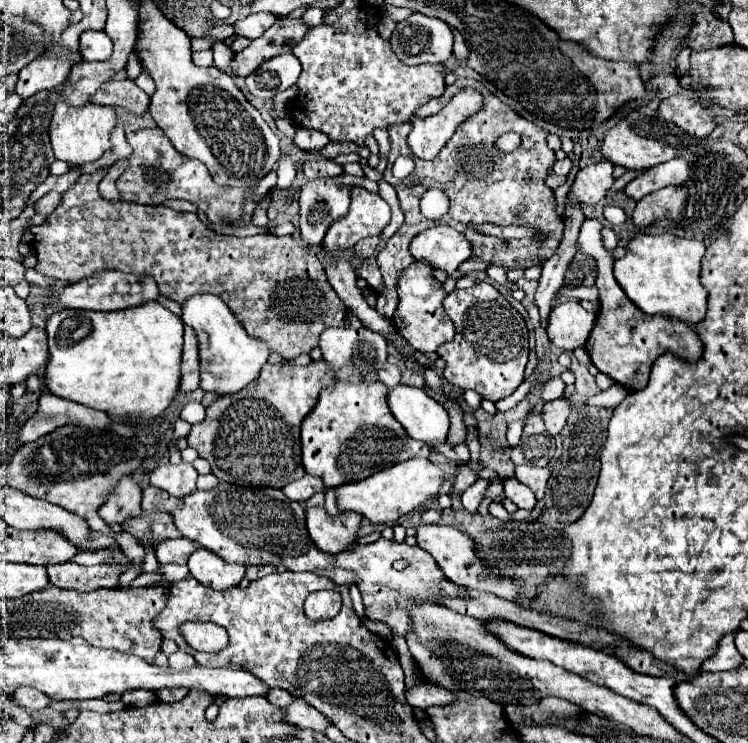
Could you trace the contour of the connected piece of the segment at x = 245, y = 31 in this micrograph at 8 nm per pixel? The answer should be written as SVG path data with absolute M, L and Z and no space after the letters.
M253 13L248 15L246 19L238 21L238 23L234 25L234 31L236 31L236 35L244 35L244 37L248 37L248 39L256 39L256 37L260 37L270 25L272 25L271 13Z

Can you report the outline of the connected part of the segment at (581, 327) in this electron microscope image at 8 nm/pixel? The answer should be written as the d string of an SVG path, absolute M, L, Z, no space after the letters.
M564 301L552 309L546 331L556 347L574 351L586 343L594 323L596 313L586 311L578 301Z

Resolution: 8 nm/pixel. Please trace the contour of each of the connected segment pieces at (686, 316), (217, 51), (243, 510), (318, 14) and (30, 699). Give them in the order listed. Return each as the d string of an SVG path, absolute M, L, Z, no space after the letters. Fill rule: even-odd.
M672 233L636 235L626 255L614 261L614 277L628 299L644 315L662 315L682 321L690 327L706 317L708 292L700 285L702 259L706 246L696 239L684 239Z
M214 43L212 45L212 51L214 51L214 65L220 69L220 67L224 67L226 63L228 63L228 69L230 69L230 77L232 77L232 67L230 67L230 63L232 63L232 59L234 59L234 51L228 47L228 45L224 45L224 43Z
M220 481L216 489L194 491L186 495L182 503L174 511L170 511L170 515L182 537L200 543L228 563L270 563L276 567L288 565L288 569L292 571L310 571L316 575L324 575L336 583L358 583L366 607L366 617L372 621L388 623L394 635L400 637L408 633L408 615L404 615L404 611L396 607L396 595L424 601L434 601L432 595L436 595L436 591L444 591L446 595L462 595L454 583L446 581L432 555L418 545L410 547L406 543L378 539L376 543L354 545L348 551L340 553L320 551L312 543L312 539L308 539L304 505L290 501L280 489L252 489ZM288 559L294 559L294 565L290 565ZM396 559L408 559L408 567L396 571L392 567Z
M310 7L302 17L304 17L304 21L306 21L310 27L316 27L316 25L322 25L322 23L324 23L324 11L318 9L318 7Z
M16 687L14 701L20 707L32 709L32 711L40 711L40 709L44 709L50 703L50 699L44 693L40 693L40 691L32 689L32 687Z

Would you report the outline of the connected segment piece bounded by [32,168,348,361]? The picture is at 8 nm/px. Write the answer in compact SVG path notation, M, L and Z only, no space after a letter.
M102 168L92 175L82 175L74 187L62 195L62 203L48 215L48 223L32 229L32 247L38 259L38 273L74 283L102 269L120 269L124 273L154 277L160 295L176 303L182 303L188 299L188 295L194 293L218 295L232 309L250 337L264 341L272 353L282 355L286 361L292 361L298 355L310 353L314 347L318 347L318 339L326 327L340 327L344 323L348 313L346 305L336 295L336 291L332 291L316 251L308 245L302 245L300 239L292 235L276 237L270 233L254 237L220 235L208 229L196 217L196 213L178 213L164 205L150 207L126 201L106 201L102 199L98 185L107 172L108 169Z

